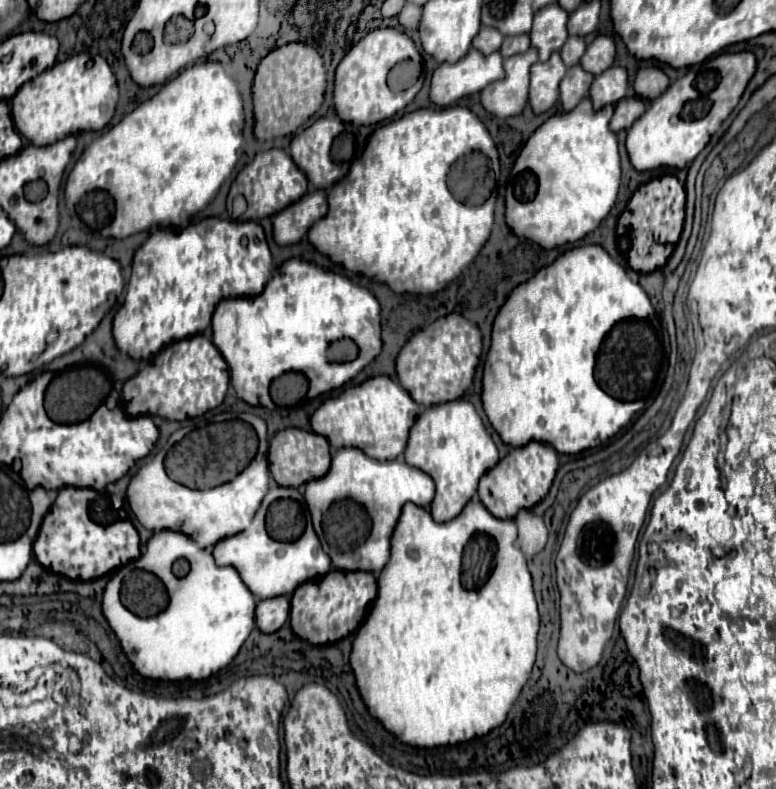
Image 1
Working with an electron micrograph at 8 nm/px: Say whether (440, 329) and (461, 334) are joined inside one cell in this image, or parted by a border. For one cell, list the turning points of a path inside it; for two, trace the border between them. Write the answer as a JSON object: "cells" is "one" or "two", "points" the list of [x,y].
{"cells":"one","points":[[452,328]]}

